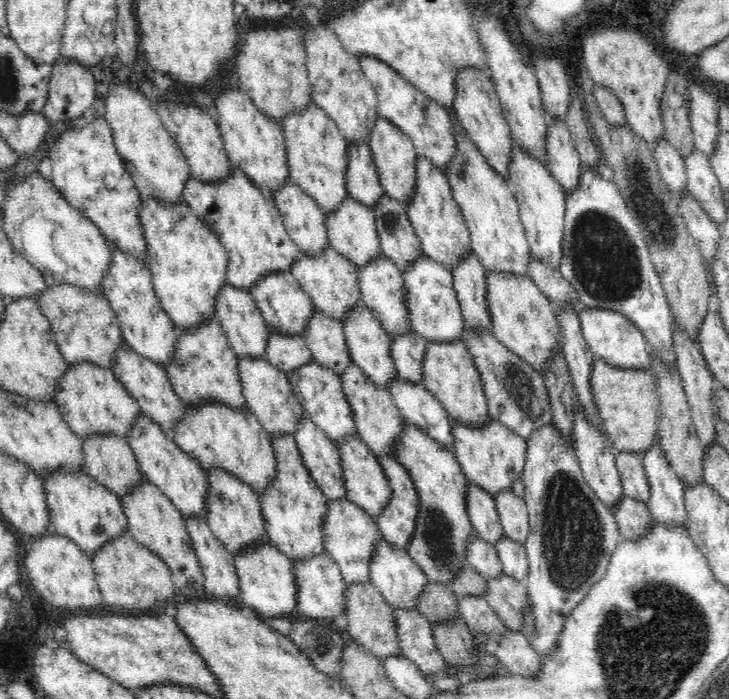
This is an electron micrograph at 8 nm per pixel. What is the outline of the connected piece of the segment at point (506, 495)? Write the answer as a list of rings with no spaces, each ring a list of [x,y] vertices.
[[[502,490],[494,496],[494,503],[505,536],[524,545],[530,534],[528,509],[524,499],[514,495],[512,490]]]

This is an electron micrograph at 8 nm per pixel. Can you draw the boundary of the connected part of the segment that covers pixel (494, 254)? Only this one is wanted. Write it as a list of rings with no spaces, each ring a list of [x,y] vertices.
[[[446,108],[446,111],[452,119],[458,154],[454,154],[454,158],[448,164],[448,171],[444,172],[450,182],[454,199],[470,229],[473,252],[487,271],[529,276],[528,264],[533,255],[527,242],[524,225],[519,218],[519,205],[512,188],[505,177],[494,171],[486,157],[466,136],[458,124],[455,111],[452,108]]]

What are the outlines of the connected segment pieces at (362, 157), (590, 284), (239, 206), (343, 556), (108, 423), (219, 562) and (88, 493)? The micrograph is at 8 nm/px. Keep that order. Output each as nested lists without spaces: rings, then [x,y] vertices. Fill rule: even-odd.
[[[348,142],[346,178],[349,196],[366,207],[377,206],[385,196],[370,145],[366,142]]]
[[[581,168],[578,189],[566,197],[563,258],[559,271],[578,293],[583,308],[612,310],[626,316],[642,331],[650,345],[663,363],[670,369],[676,368],[674,341],[672,341],[673,315],[670,311],[664,287],[651,260],[649,247],[643,238],[637,221],[632,217],[624,197],[613,181],[607,182],[591,168]]]
[[[238,168],[219,183],[201,183],[191,176],[186,182],[183,199],[226,250],[229,257],[226,280],[236,288],[248,292],[264,276],[290,271],[294,260],[303,256],[290,239],[284,220],[271,197],[258,189]]]
[[[328,498],[328,512],[322,520],[322,535],[324,535],[326,553],[338,564],[342,571],[342,578],[347,584],[371,582],[370,560],[374,556],[376,544],[383,538],[373,515],[369,515],[362,507],[347,498],[340,500]]]
[[[76,362],[66,368],[66,376],[58,384],[58,392],[52,400],[62,413],[68,426],[81,439],[90,434],[113,434],[126,439],[134,420],[142,413],[138,403],[126,391],[112,369],[88,362]]]
[[[186,517],[186,529],[198,555],[206,592],[225,601],[240,598],[242,591],[232,553],[216,538],[205,519]]]
[[[76,470],[52,472],[40,478],[44,483],[46,508],[50,511],[50,524],[54,533],[75,542],[89,557],[102,548],[102,544],[129,532],[119,495],[102,486],[94,477]]]

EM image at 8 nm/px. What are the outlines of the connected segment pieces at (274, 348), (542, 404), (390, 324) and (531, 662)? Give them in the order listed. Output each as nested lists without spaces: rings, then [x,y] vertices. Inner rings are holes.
[[[271,331],[266,344],[266,354],[262,356],[272,366],[285,373],[296,372],[304,364],[313,361],[312,353],[300,334],[280,334]]]
[[[468,327],[462,330],[462,342],[466,343],[466,348],[470,351],[474,365],[482,377],[482,387],[484,387],[484,395],[486,395],[486,403],[488,403],[488,413],[492,419],[501,422],[506,428],[513,430],[522,438],[530,438],[538,428],[546,426],[553,422],[552,407],[550,404],[550,395],[544,384],[544,377],[533,366],[530,366],[525,360],[522,360],[514,352],[510,352],[493,334],[492,332],[471,332]]]
[[[384,254],[370,260],[366,266],[358,266],[358,286],[360,287],[360,300],[370,308],[373,316],[382,324],[391,336],[403,335],[413,332],[410,312],[406,307],[406,285],[402,279],[402,271],[393,260]]]
[[[508,630],[495,647],[494,654],[509,674],[540,676],[543,658],[535,652],[531,642],[519,631]]]

